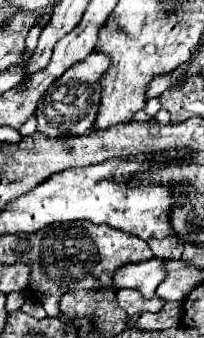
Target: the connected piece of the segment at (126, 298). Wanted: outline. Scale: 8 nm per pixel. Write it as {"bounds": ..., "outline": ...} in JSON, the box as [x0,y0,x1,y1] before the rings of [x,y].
{"bounds":[116,288,164,316],"outline":[[[122,288],[116,294],[118,294],[120,308],[126,310],[130,316],[132,314],[140,314],[140,312],[158,312],[164,306],[164,302],[158,296],[154,296],[154,298],[142,298],[142,294],[138,294],[138,290]]]}

